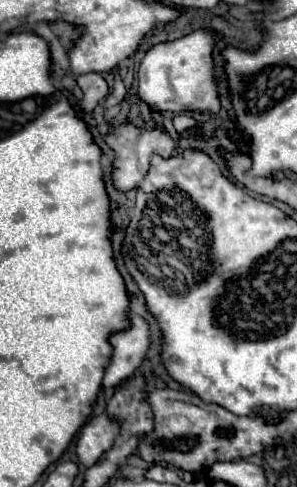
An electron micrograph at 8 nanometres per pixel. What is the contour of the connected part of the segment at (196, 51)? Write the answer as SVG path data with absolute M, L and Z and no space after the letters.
M194 30L184 38L150 48L138 72L140 98L146 104L152 104L156 110L190 110L196 114L218 114L220 92L212 50L220 38L222 34L216 30Z

